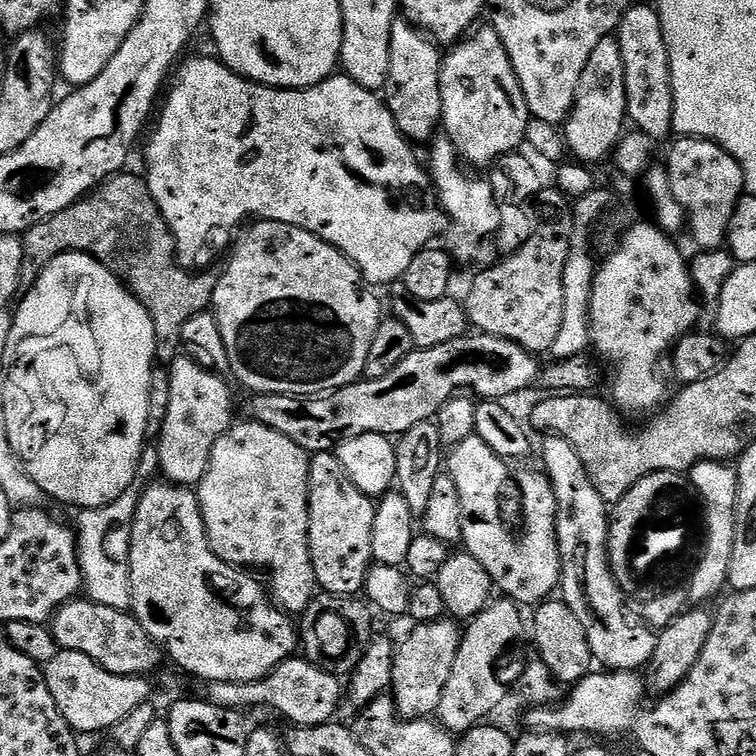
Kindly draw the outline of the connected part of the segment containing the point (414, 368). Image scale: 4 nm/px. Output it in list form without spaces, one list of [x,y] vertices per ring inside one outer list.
[[[465,334],[454,338],[454,342],[442,342],[442,346],[416,348],[382,378],[361,378],[319,398],[261,392],[251,397],[244,412],[251,423],[286,434],[290,442],[302,446],[306,453],[335,452],[339,444],[362,434],[398,438],[410,426],[418,426],[418,422],[435,421],[442,406],[465,390],[477,392],[472,394],[481,401],[500,401],[506,394],[533,387],[540,376],[540,364],[536,360],[539,359],[533,353],[509,340]]]

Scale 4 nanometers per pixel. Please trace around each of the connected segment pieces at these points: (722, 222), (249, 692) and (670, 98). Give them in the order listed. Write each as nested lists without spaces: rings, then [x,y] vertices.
[[[681,136],[671,141],[672,149],[668,152],[668,177],[670,178],[670,188],[674,190],[674,196],[684,207],[686,217],[686,228],[692,231],[692,240],[700,250],[716,250],[728,239],[728,227],[730,218],[738,206],[740,197],[745,195],[744,168],[726,150],[722,150],[720,144],[715,144],[713,140],[703,140],[697,136]]]
[[[292,656],[284,660],[269,676],[254,683],[209,683],[204,692],[205,699],[212,704],[222,706],[226,709],[243,711],[244,708],[256,708],[266,706],[288,720],[287,723],[301,728],[312,728],[315,725],[324,725],[333,721],[333,716],[338,706],[335,681],[329,680],[326,672],[314,667],[308,660],[298,656]]]
[[[638,2],[620,19],[618,39],[622,50],[622,66],[626,70],[626,102],[628,120],[639,131],[645,132],[656,142],[673,135],[674,94],[672,93],[672,75],[670,58],[666,50],[666,38],[662,34],[660,13],[644,2]]]

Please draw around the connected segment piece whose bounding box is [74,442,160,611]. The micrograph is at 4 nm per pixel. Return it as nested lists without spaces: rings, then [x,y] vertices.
[[[154,442],[145,443],[139,455],[137,480],[131,483],[106,507],[81,509],[78,520],[74,523],[77,533],[77,552],[79,566],[84,578],[84,590],[87,597],[96,604],[110,606],[111,609],[127,611],[132,605],[132,587],[129,585],[129,550],[133,532],[134,514],[137,513],[140,495],[143,492],[143,481],[153,479],[160,469],[158,450]]]

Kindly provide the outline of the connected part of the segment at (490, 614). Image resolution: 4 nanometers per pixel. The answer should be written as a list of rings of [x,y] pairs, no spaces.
[[[496,598],[473,620],[467,621],[460,637],[454,670],[450,670],[450,682],[446,682],[442,702],[438,702],[438,710],[434,713],[440,727],[447,732],[469,732],[476,725],[485,723],[491,717],[488,716],[491,712],[499,710],[504,700],[504,684],[496,677],[496,663],[504,648],[510,647],[523,632],[525,635],[526,616],[520,612],[523,612],[521,605],[516,601]]]

